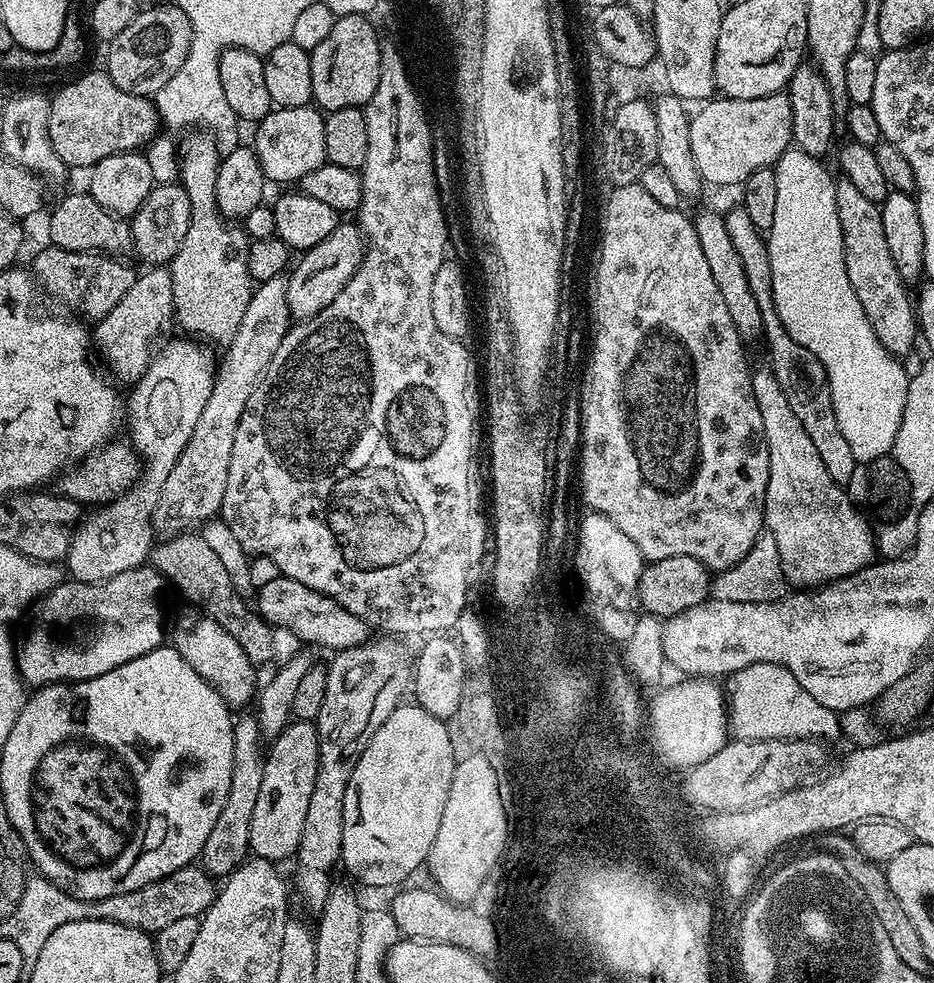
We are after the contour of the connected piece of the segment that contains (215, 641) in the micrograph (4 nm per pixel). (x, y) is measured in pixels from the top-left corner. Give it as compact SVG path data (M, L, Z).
M196 610L180 613L171 621L168 630L170 646L190 666L192 672L200 674L208 685L223 698L225 704L234 710L243 709L253 701L256 692L256 666L246 658L242 646L222 626Z

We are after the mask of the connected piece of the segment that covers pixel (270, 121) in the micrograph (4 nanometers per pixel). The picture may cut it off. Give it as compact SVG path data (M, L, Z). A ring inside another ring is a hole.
M290 106L289 108L273 107L255 125L256 141L254 147L258 154L258 162L262 162L265 181L282 186L295 185L310 170L318 170L325 164L326 134L324 133L325 113L319 107Z

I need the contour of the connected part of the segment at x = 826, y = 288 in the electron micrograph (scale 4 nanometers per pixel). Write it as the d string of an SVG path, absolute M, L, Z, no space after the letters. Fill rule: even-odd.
M786 151L776 161L774 169L777 176L777 202L775 203L774 224L766 232L768 245L768 257L770 258L770 272L772 274L772 289L774 290L775 306L778 310L778 318L782 318L782 326L786 326L786 334L798 342L798 346L806 346L810 354L822 362L822 366L828 375L830 386L830 402L834 406L834 418L838 418L838 430L846 437L846 443L854 453L857 462L871 462L879 456L891 453L894 446L894 438L898 438L898 426L902 426L902 410L906 410L906 390L910 379L909 369L904 369L899 359L886 351L882 342L878 342L878 334L874 334L874 326L870 326L870 318L866 316L866 310L862 310L862 302L858 302L858 294L854 294L854 286L850 286L850 278L846 276L846 262L844 261L844 247L842 246L842 226L838 222L838 202L836 201L836 180L826 169L821 161L816 158L799 158L792 160L793 153Z

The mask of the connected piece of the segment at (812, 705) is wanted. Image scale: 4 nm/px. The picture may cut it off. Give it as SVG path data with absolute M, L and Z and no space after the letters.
M752 663L733 673L728 685L729 725L741 740L821 740L841 737L840 716L802 689L784 665Z

